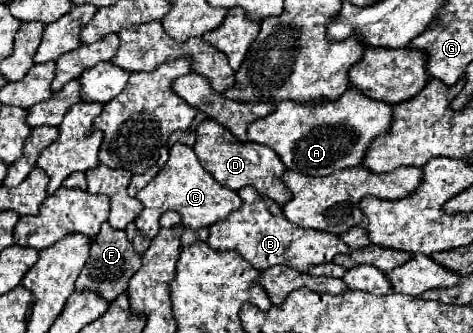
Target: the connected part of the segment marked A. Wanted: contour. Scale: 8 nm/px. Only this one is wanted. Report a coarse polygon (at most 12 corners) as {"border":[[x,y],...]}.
{"border":[[348,89],[248,125],[290,171],[362,165],[392,105]]}

